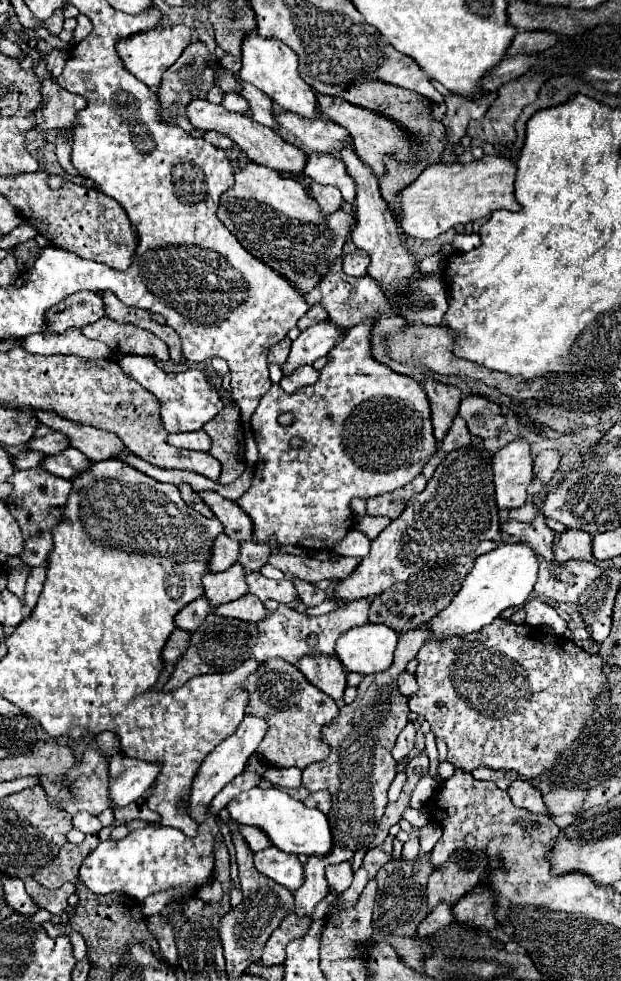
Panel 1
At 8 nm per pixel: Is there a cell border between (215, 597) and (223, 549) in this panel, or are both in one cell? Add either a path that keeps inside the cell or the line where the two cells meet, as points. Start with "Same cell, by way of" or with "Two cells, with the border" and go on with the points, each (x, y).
Two cells, with the border (209, 571), (215, 573), (223, 572), (224, 570), (228, 570), (228, 568), (231, 568), (236, 563)

